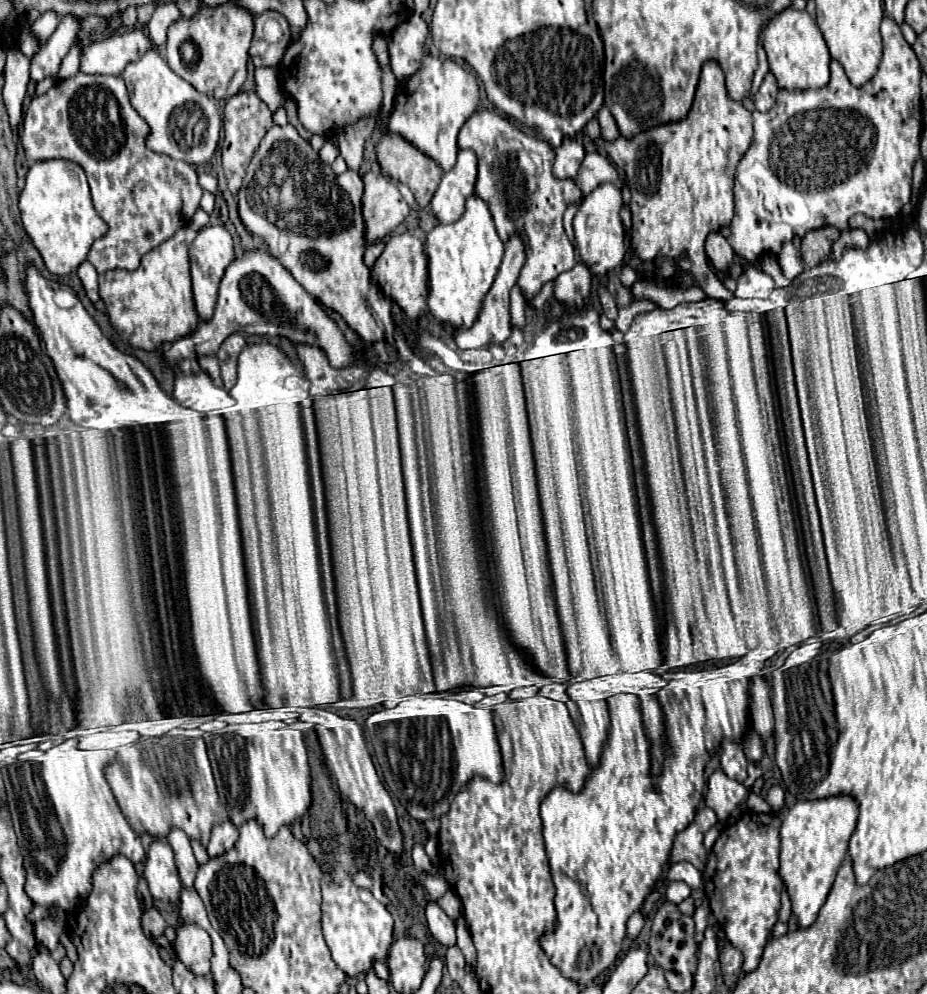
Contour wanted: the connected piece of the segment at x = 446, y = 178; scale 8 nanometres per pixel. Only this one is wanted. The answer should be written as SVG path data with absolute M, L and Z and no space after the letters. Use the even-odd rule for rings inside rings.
M460 150L456 166L442 176L442 182L430 202L438 222L450 224L464 214L466 198L474 194L478 178L478 158L472 150Z

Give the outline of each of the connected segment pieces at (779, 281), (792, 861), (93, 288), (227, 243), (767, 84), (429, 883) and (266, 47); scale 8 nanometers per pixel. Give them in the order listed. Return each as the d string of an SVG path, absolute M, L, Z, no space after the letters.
M762 256L760 266L762 266L762 270L764 270L766 274L770 274L770 276L772 276L772 280L776 282L776 288L784 288L784 286L788 286L788 284L790 284L790 280L788 280L788 278L784 278L784 274L782 274L782 270L780 270L780 266L778 266L776 256Z
M846 794L818 798L818 800L800 800L792 808L788 808L788 812L784 814L782 830L780 830L780 840L782 840L782 844L780 844L780 876L790 894L792 914L798 918L800 928L810 926L818 916L818 910L826 902L826 896L832 888L836 872L848 854L848 840L856 828L856 822L858 822L858 802Z
M88 260L80 264L78 276L80 276L82 284L84 284L84 290L86 290L88 298L90 298L92 302L98 302L98 300L100 300L100 296L98 296L98 274L96 274L94 266L92 266Z
M204 226L196 240L190 246L190 270L192 270L192 292L194 292L194 304L196 312L202 318L202 322L210 320L214 314L214 304L218 298L218 284L224 276L226 266L234 260L234 246L232 236L222 226Z
M768 72L766 78L764 78L764 82L760 84L756 96L754 96L756 110L760 110L760 112L770 110L774 106L774 102L776 102L776 94L778 94L778 84L774 80L774 74Z
M426 876L426 880L424 880L422 886L424 886L424 890L428 892L428 896L430 896L432 900L442 898L444 892L450 888L450 886L446 884L446 880L440 878L440 876Z
M266 10L254 18L256 30L250 46L250 58L256 68L278 66L282 52L286 52L290 42L290 28L282 14Z

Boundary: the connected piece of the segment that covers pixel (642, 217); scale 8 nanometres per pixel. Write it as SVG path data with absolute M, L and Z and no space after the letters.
M708 60L702 66L700 82L696 88L694 104L688 116L680 122L668 122L654 126L646 132L638 132L632 138L618 136L616 140L600 140L608 158L624 170L626 184L632 192L632 244L636 254L642 260L654 260L658 256L670 256L678 260L684 272L690 272L698 286L706 292L708 298L714 300L730 300L734 294L724 288L724 284L716 278L712 268L708 266L704 240L710 232L728 226L734 216L734 172L748 150L752 140L752 116L750 112L736 100L732 100L724 86L724 72L718 62Z

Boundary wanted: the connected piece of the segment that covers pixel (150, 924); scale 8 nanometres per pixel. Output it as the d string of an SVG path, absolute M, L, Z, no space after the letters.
M150 908L144 912L142 916L142 926L144 926L144 932L150 936L150 938L158 938L164 934L168 922L164 920L164 916L156 910L156 908Z

